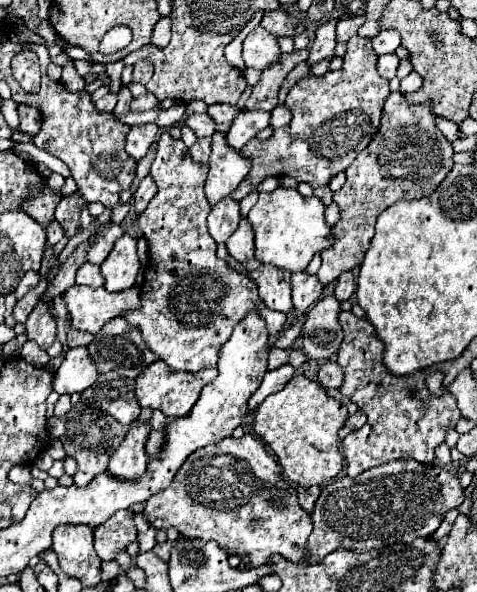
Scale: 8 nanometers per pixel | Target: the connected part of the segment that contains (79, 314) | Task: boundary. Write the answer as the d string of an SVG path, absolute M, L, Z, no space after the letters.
M73 285L65 293L61 293L61 299L65 301L65 305L69 309L71 327L93 333L93 335L105 325L105 321L121 315L127 309L139 307L137 289L109 293L103 287L91 289L91 287Z

